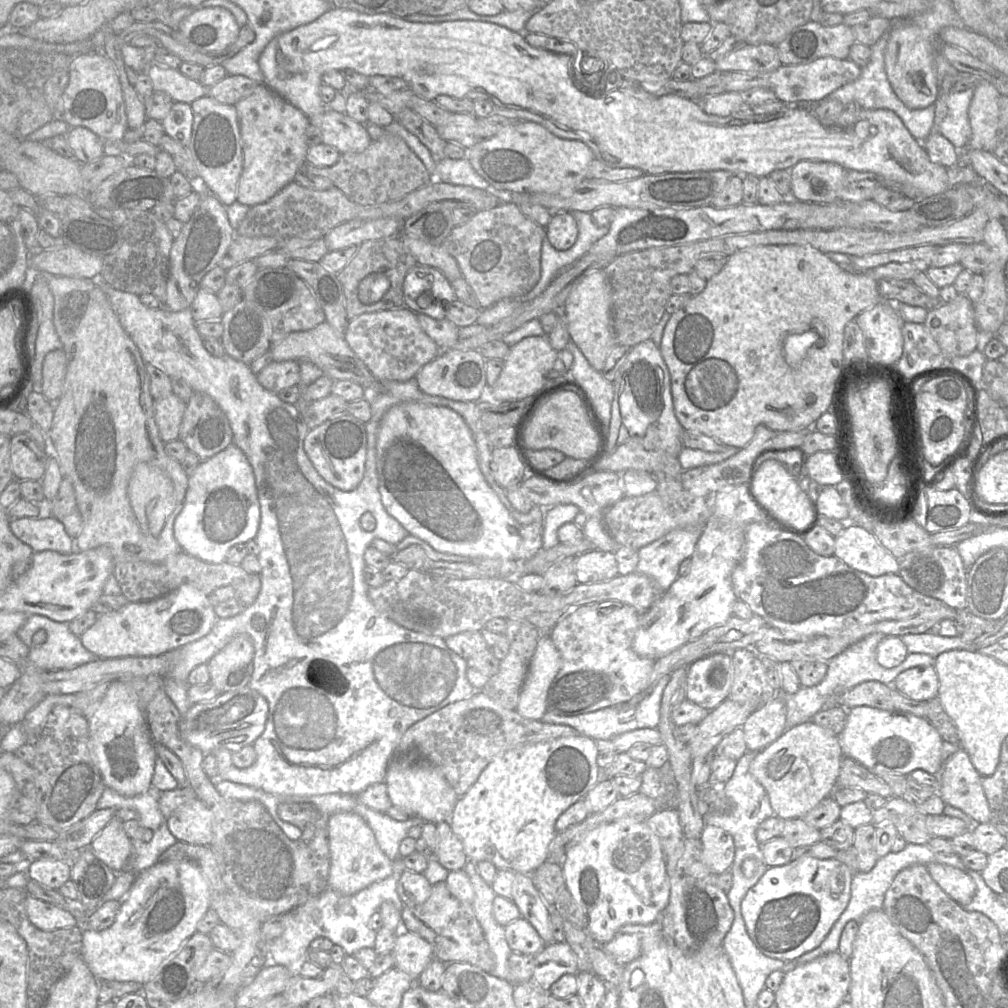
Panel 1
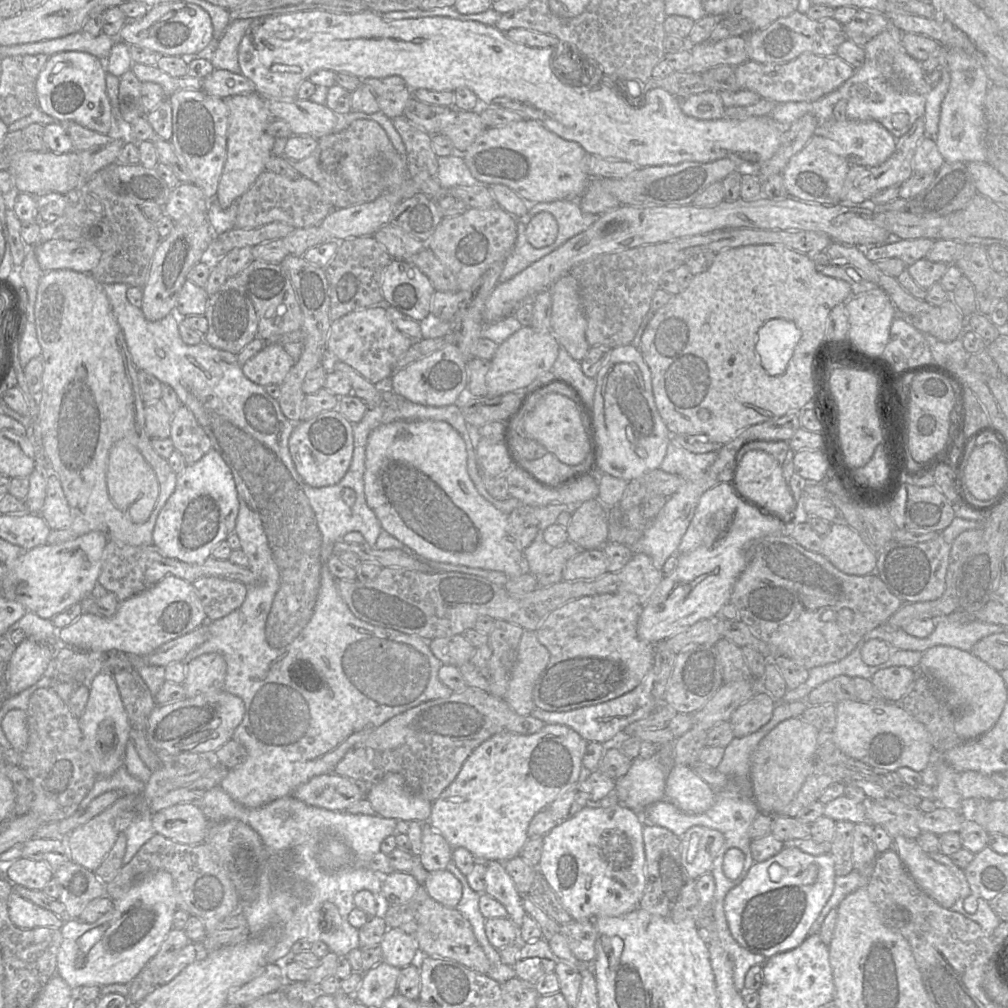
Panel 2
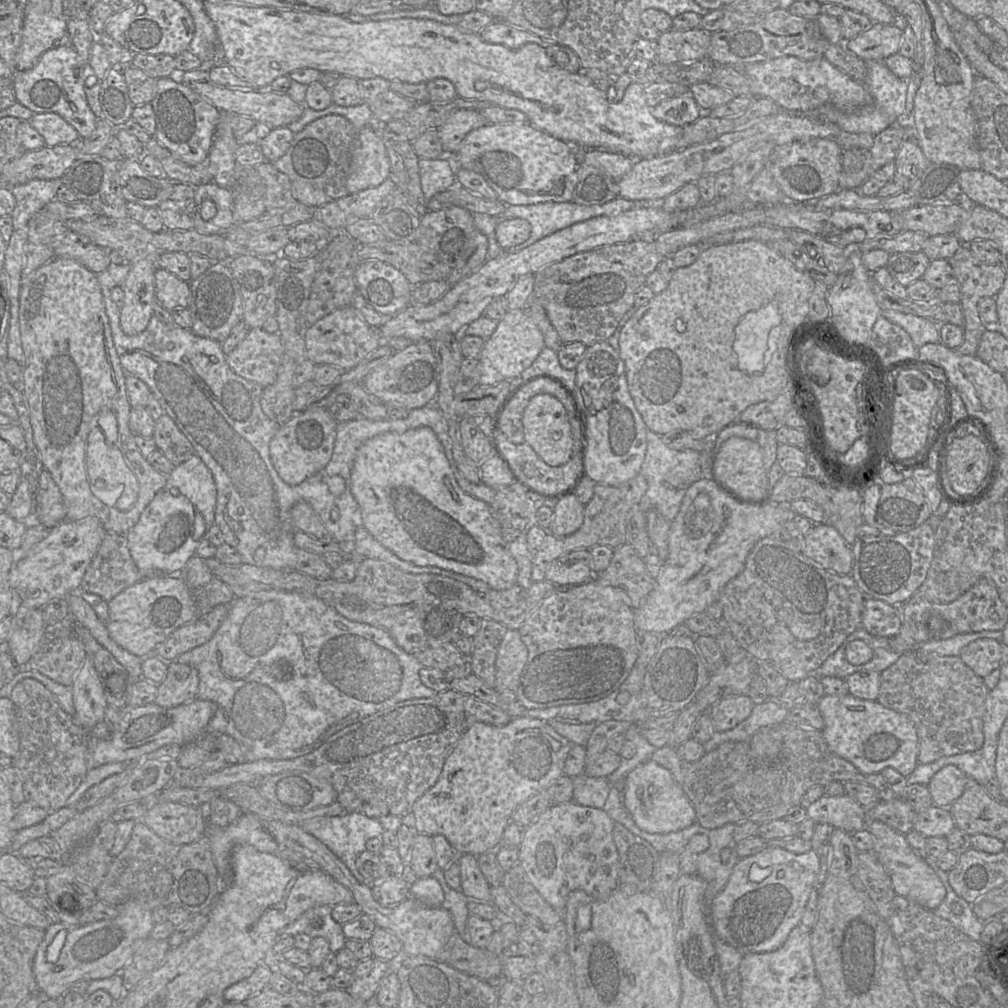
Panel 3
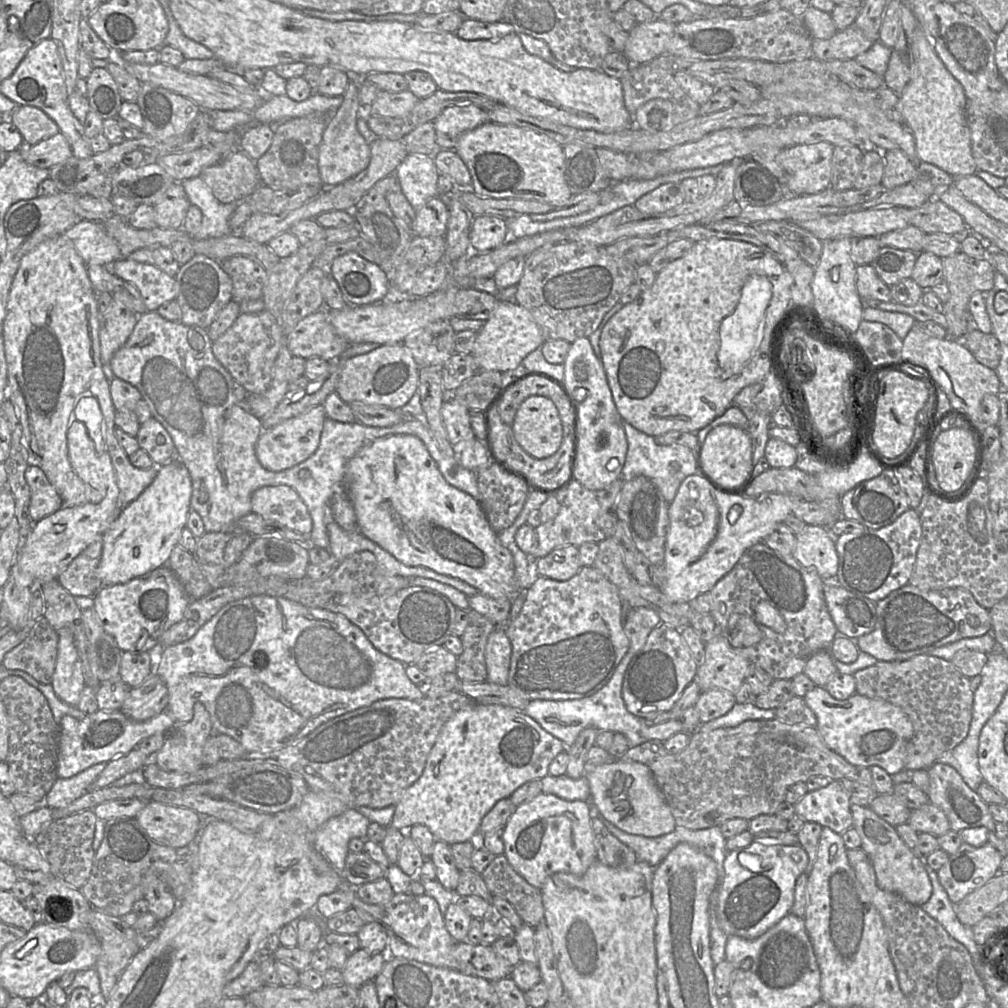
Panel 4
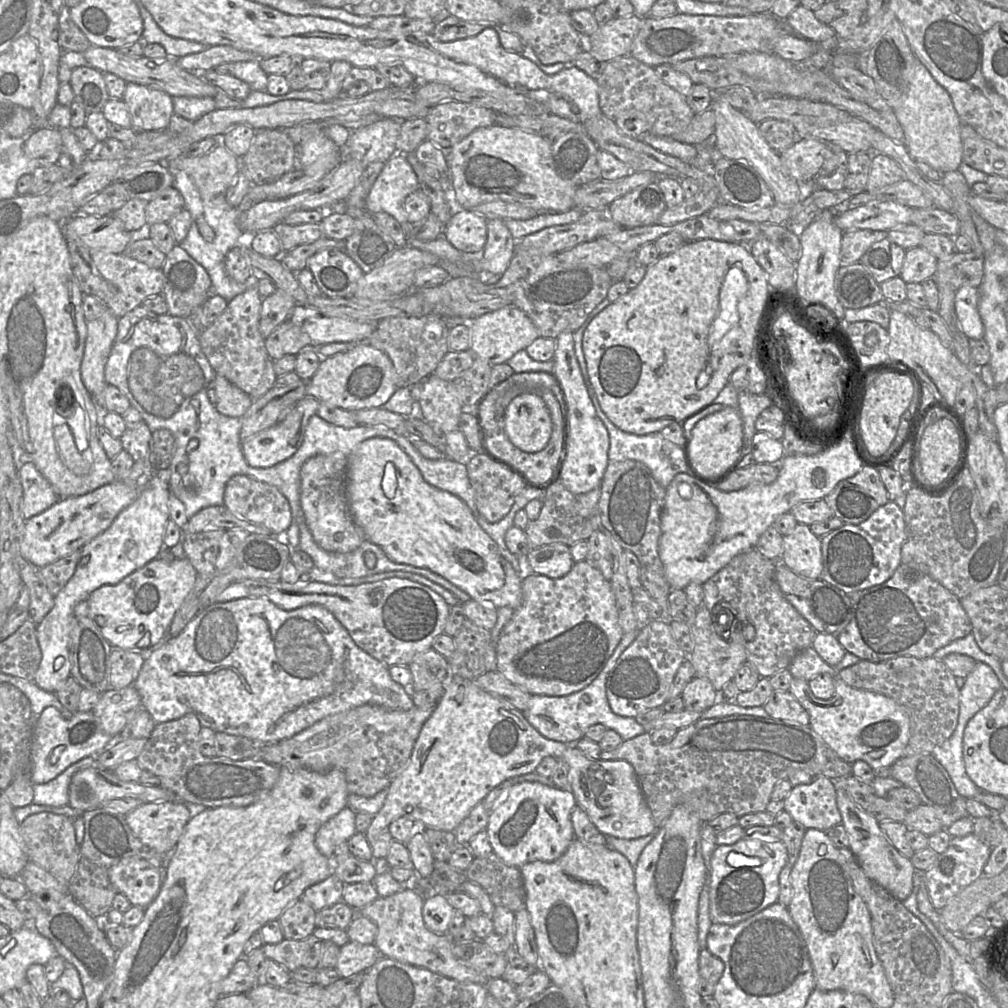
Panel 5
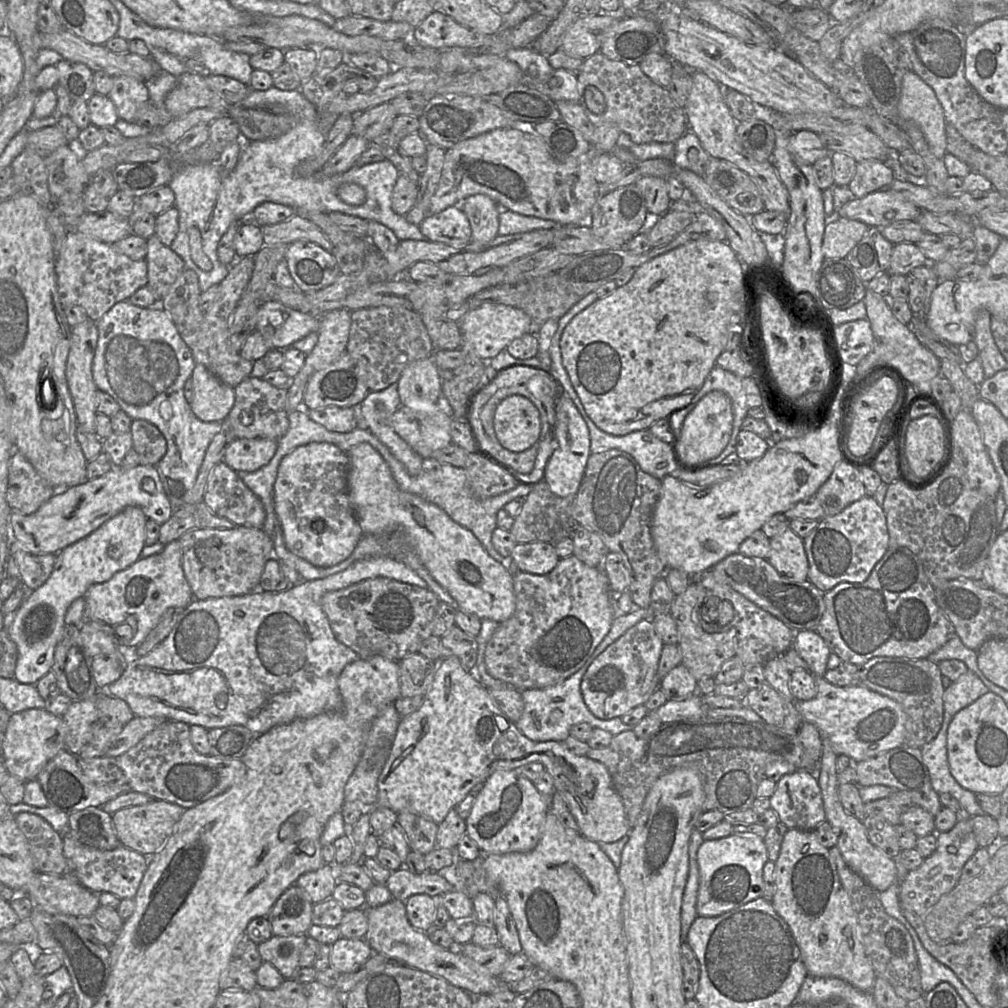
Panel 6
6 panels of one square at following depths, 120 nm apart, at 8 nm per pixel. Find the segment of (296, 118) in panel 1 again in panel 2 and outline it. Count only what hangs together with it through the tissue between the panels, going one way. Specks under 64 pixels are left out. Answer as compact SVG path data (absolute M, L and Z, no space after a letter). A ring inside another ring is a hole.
M256 92L238 94L224 99L228 107L227 158L219 180L215 202L227 208L252 186L266 169L266 162L273 154L276 139L267 132L272 117L264 97Z

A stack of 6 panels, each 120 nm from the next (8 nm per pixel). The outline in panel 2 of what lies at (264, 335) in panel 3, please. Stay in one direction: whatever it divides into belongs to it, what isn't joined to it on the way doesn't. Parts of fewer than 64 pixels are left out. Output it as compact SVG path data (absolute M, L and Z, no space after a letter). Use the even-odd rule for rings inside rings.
M266 342L264 347L242 365L245 376L262 387L280 385L295 361L277 342Z

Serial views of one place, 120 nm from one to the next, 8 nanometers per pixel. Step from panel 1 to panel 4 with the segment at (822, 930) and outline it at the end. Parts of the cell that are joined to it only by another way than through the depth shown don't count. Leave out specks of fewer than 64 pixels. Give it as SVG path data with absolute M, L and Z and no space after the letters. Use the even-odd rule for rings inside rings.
M752 842L749 846L728 851L724 860L724 873L717 889L717 918L728 936L753 940L763 935L791 912L798 877L808 867L808 854L800 845L776 845Z

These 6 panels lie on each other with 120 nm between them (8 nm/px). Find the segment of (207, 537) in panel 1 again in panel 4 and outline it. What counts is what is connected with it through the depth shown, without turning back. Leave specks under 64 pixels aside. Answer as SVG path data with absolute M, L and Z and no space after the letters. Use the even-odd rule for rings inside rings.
M177 459L157 470L153 482L130 504L102 535L102 554L96 575L103 586L126 583L167 565L186 528L192 481L187 468Z

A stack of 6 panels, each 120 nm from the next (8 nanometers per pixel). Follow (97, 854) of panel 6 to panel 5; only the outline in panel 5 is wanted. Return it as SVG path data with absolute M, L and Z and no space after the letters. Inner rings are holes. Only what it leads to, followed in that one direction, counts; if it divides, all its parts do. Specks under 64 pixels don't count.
M127 858L109 869L113 887L132 905L145 909L159 893L162 867L141 858Z

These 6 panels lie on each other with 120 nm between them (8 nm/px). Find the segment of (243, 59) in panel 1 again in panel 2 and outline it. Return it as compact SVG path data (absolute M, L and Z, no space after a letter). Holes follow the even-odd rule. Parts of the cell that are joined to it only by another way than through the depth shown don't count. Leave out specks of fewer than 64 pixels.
M240 18L230 22L222 36L214 42L212 48L204 53L215 69L241 73L238 62L238 49L243 37L255 20Z

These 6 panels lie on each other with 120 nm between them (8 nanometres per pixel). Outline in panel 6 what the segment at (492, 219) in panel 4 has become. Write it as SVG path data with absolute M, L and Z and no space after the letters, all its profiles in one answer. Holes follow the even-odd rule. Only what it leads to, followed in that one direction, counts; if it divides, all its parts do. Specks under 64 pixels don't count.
M456 206L428 216L418 227L425 240L454 248L464 248L472 241L469 220Z

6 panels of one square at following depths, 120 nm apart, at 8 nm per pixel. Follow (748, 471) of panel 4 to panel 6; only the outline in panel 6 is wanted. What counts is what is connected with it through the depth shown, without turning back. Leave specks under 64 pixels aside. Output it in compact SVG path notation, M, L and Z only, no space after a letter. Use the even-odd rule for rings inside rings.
M710 391L704 395L686 416L680 436L673 444L675 454L682 463L691 469L702 469L710 465L702 465L706 461L718 457L726 448L733 426L733 410L730 397L721 391Z

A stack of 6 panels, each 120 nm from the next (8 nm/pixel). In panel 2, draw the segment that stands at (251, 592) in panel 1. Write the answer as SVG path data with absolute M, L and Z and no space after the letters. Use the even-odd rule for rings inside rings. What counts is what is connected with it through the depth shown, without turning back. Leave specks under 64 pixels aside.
M205 577L192 583L208 621L219 620L237 610L244 602L248 587L240 582Z

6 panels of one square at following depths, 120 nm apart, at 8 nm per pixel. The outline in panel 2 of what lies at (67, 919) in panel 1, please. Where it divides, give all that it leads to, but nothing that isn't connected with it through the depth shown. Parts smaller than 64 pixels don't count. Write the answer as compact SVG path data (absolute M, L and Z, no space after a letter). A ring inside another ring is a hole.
M14 890L8 899L8 914L11 921L21 929L39 927L60 929L64 924L55 913L34 904Z

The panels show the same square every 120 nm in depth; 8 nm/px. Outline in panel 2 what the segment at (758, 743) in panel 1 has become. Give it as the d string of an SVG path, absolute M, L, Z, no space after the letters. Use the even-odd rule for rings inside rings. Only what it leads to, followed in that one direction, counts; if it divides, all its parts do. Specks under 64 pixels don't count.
M757 691L754 696L739 706L732 714L729 723L735 737L755 733L767 724L773 715L777 701L765 691Z

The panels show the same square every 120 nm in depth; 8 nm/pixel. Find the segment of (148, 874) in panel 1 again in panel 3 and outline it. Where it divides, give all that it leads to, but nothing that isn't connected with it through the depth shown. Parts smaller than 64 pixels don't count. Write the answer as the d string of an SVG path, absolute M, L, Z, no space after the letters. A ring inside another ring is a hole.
M127 902L117 909L118 915L112 919L76 925L52 922L45 929L45 938L37 949L32 965L40 994L56 999L68 992L76 981L104 979L122 972L133 956L133 944L149 938L155 922L152 910L139 902Z

